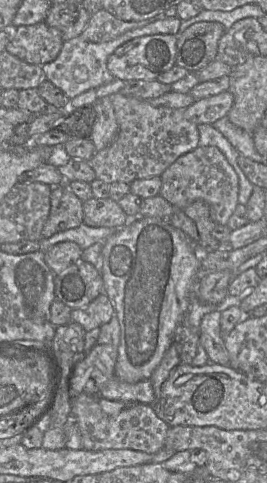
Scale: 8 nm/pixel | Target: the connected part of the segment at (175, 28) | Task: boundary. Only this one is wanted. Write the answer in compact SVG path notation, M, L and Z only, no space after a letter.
M176 16L149 23L142 28L130 30L108 42L87 42L79 36L64 41L57 58L41 67L45 74L45 78L58 87L69 99L73 99L90 89L107 85L115 80L115 77L107 68L107 61L110 55L125 42L145 35L170 34L177 36L179 31L180 19Z

